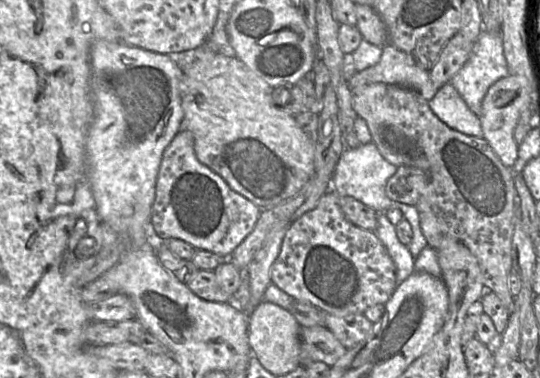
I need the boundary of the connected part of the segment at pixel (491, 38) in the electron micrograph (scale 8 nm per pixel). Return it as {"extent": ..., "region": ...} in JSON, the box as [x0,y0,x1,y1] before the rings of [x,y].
{"extent":[448,30,508,117],"region":[[[483,30],[474,43],[469,60],[448,83],[457,90],[468,108],[479,117],[481,103],[489,87],[508,75],[501,30]]]}

